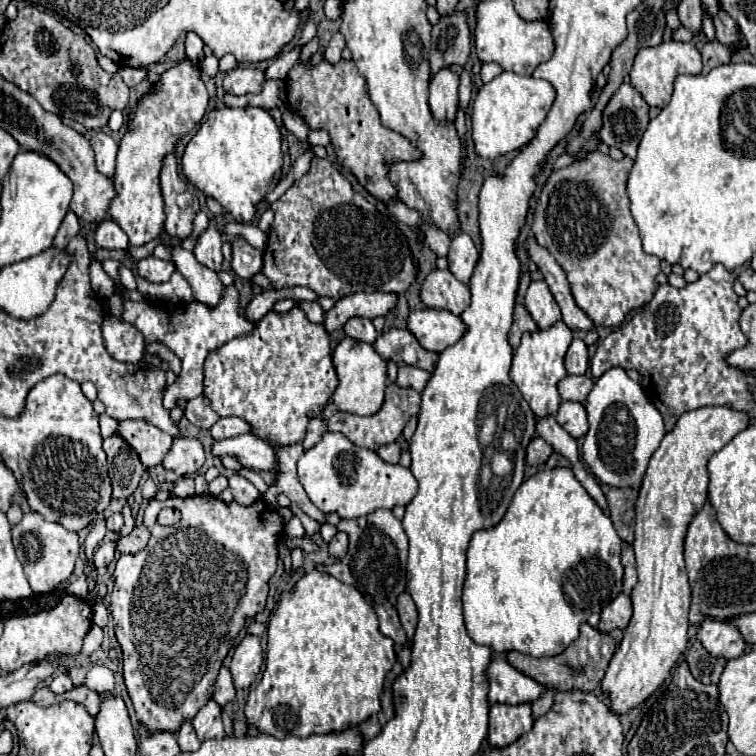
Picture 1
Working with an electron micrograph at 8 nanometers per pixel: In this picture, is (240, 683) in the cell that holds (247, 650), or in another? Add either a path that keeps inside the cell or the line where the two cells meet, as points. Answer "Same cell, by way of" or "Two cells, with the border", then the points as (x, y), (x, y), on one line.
Same cell, by way of (243, 667)

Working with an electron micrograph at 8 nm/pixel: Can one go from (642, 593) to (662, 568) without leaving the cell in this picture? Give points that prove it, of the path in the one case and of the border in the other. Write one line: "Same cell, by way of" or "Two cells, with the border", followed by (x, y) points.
Same cell, by way of (653, 597), (657, 578)

